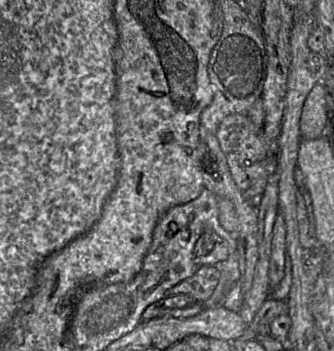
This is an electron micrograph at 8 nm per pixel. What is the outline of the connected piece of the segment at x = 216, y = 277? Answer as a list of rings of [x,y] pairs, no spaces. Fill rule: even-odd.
[[[201,266],[191,277],[183,280],[166,292],[166,297],[187,294],[194,298],[195,303],[205,302],[214,292],[220,280],[220,270],[217,266]]]

